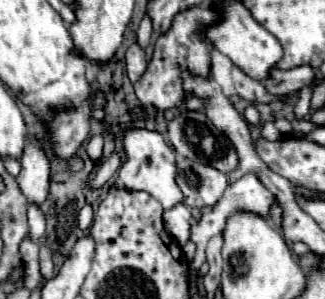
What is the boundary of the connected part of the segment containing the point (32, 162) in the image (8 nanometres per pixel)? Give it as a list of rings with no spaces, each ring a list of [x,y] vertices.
[[[29,138],[21,154],[21,172],[17,184],[27,198],[27,204],[41,206],[49,196],[51,186],[51,164],[45,150],[35,138]]]

